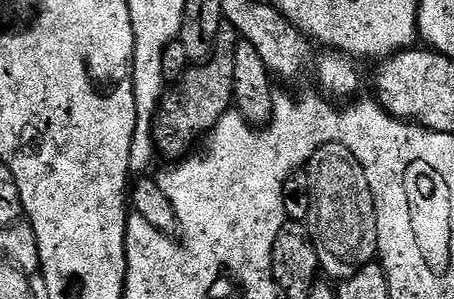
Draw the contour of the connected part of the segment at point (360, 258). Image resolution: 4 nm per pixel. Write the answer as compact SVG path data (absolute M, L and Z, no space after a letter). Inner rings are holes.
M326 144L311 155L311 159L305 165L305 171L309 178L309 190L311 191L311 209L305 223L307 233L311 236L313 246L317 250L322 275L324 277L332 276L332 278L327 278L335 282L353 278L353 274L357 274L357 270L361 270L376 259L379 251L375 199L369 190L369 182L363 173L363 167L344 144Z

